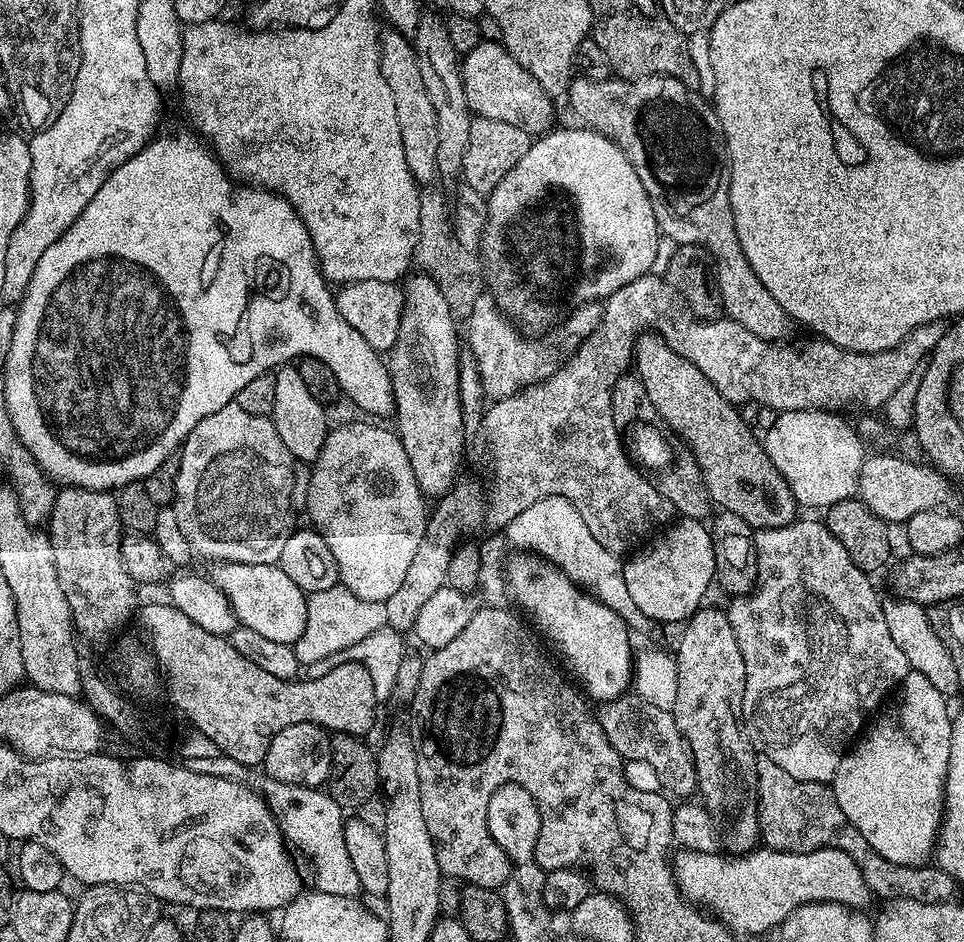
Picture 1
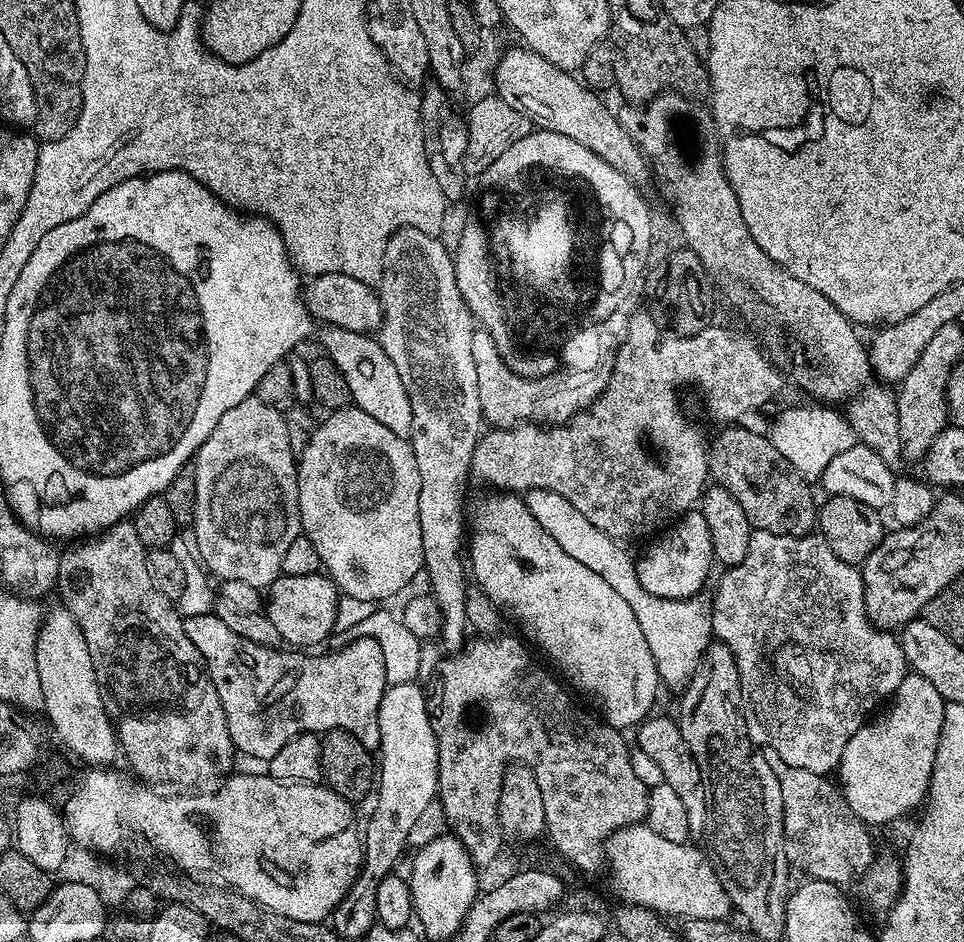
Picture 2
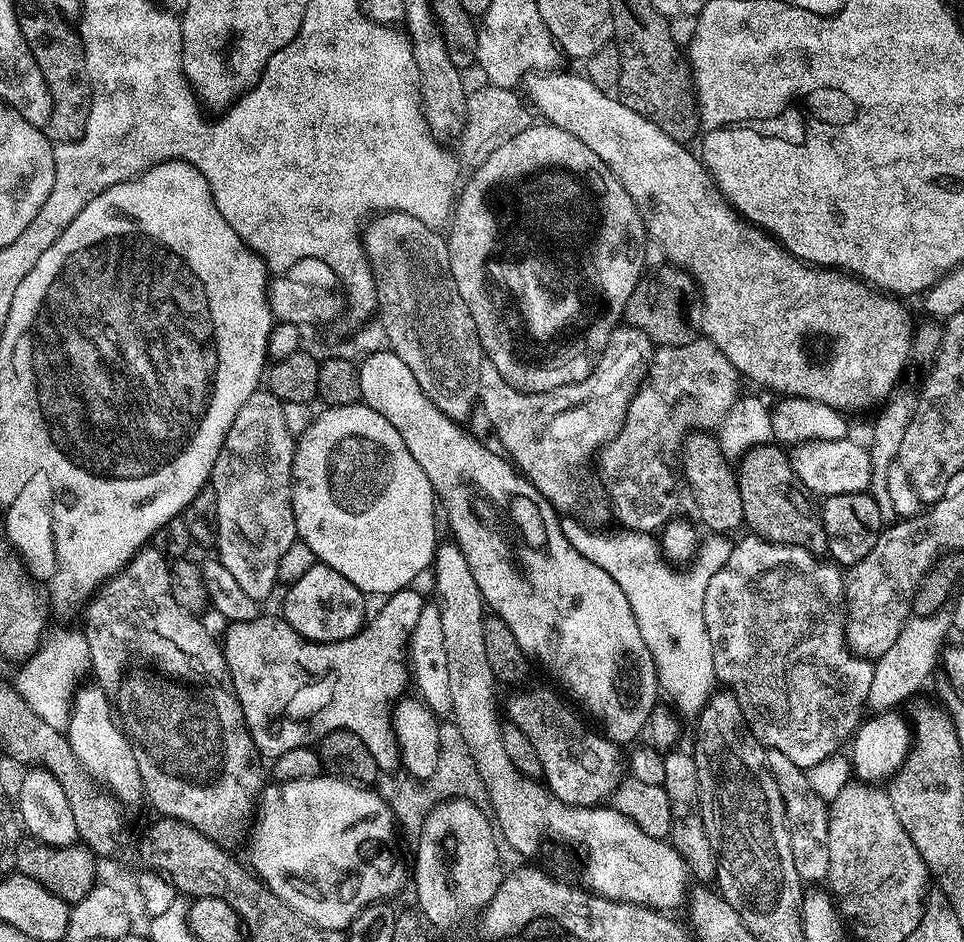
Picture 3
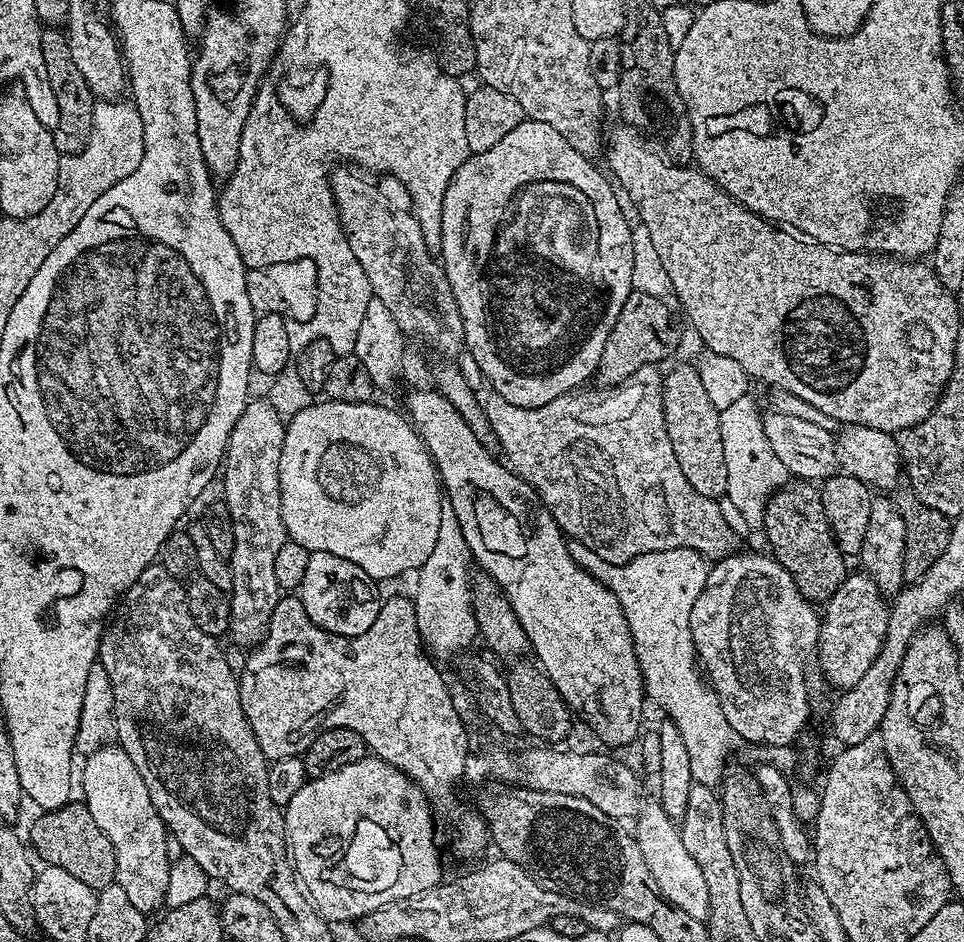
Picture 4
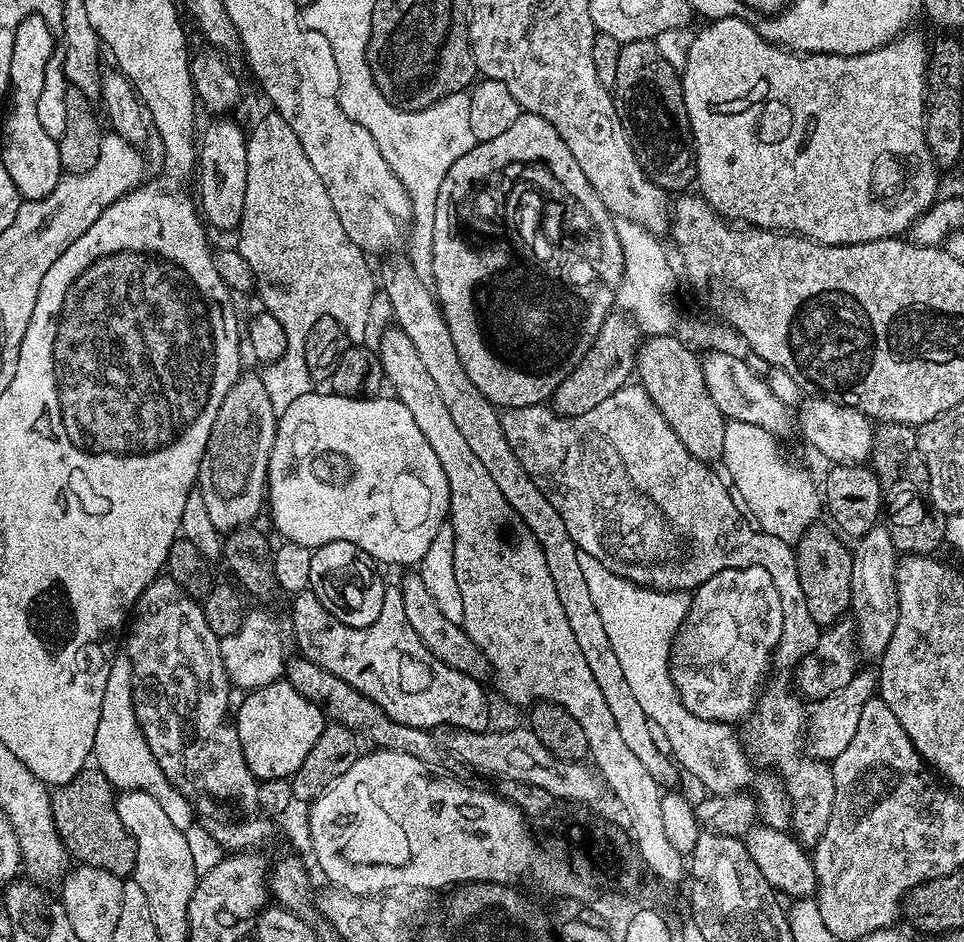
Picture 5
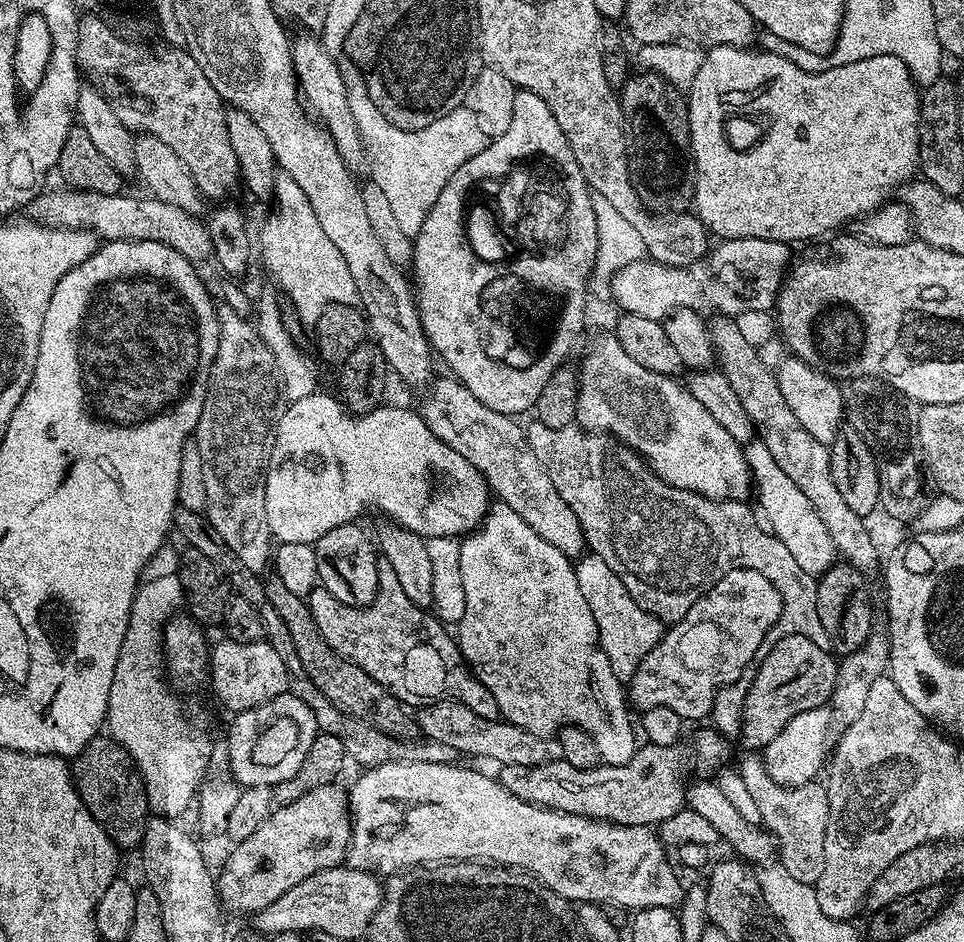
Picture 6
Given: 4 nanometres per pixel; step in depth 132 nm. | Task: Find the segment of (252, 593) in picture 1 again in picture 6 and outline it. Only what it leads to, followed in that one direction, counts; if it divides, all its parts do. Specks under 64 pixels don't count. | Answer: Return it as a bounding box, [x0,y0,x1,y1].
[314,522,378,608]

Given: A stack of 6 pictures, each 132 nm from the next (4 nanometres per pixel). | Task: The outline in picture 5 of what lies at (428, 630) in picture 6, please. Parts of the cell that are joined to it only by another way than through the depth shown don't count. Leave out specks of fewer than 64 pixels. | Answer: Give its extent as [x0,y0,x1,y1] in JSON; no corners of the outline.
[291,587,489,732]

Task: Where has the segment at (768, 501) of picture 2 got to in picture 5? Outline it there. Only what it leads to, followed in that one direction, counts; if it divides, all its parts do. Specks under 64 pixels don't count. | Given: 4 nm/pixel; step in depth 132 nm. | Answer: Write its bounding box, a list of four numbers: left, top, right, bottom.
[794,522,852,626]

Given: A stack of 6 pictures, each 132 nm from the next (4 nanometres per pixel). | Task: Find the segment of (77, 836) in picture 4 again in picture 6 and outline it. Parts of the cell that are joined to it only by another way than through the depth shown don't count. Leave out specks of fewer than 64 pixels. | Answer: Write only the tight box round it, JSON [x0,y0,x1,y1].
[74,734,150,850]

